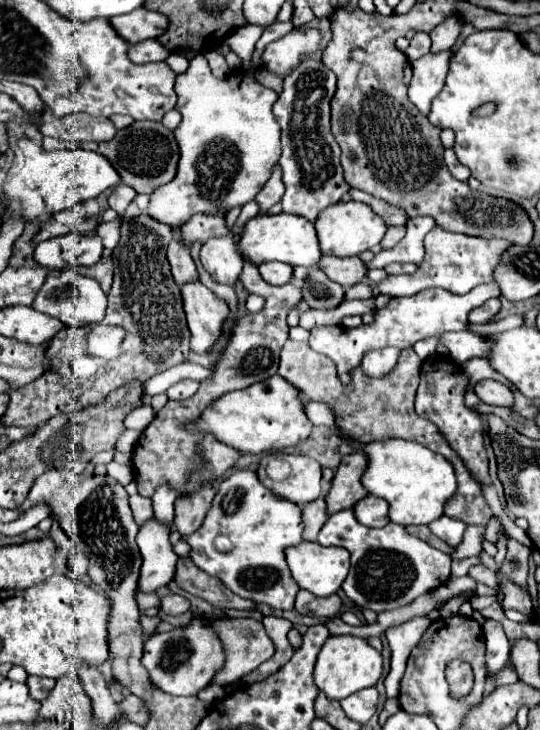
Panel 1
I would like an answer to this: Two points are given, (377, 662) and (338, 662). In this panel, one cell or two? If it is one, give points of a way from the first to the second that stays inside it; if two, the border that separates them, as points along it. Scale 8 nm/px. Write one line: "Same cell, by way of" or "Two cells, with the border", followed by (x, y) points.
Same cell, by way of (354, 657), (341, 664)

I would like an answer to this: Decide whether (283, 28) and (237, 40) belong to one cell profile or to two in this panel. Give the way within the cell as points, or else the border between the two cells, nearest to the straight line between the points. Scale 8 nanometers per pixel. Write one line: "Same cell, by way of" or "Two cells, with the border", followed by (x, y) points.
Two cells, with the border (255, 70), (253, 63), (251, 62), (251, 59), (253, 57), (253, 52), (255, 51), (255, 44), (265, 31), (266, 26)

